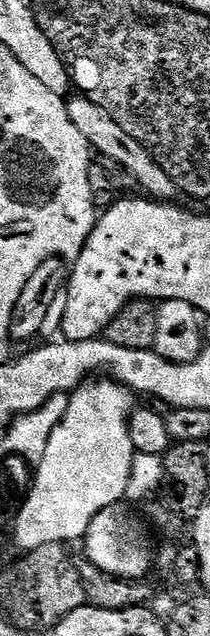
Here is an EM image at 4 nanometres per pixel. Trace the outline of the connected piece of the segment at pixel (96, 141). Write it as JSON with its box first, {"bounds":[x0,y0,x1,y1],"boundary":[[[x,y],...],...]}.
{"bounds":[67,95,179,202],"boundary":[[[84,95],[76,96],[68,98],[67,108],[71,123],[79,127],[79,135],[83,135],[83,139],[87,139],[89,146],[96,152],[98,149],[106,157],[104,158],[106,162],[114,161],[115,164],[122,165],[141,184],[142,194],[158,201],[172,202],[176,198],[173,196],[178,196],[179,190],[177,184],[171,179],[171,175],[167,175],[167,171],[163,171],[163,167],[155,163],[153,156],[139,143],[135,143],[135,139],[131,139],[131,135],[127,135],[127,131],[123,131],[123,127],[119,127],[119,123],[115,123],[115,119],[107,115],[107,111],[103,111],[103,107],[91,103]]]}

